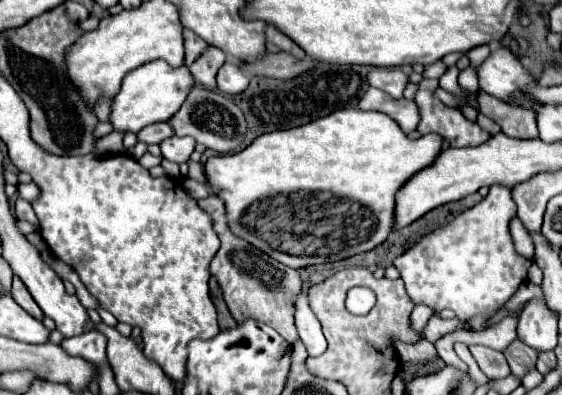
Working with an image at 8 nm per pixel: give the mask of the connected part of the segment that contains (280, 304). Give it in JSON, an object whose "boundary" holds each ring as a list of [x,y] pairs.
{"boundary":[[[218,195],[200,199],[198,205],[206,213],[212,215],[214,229],[222,241],[220,251],[212,259],[210,271],[212,271],[212,275],[216,275],[216,279],[222,287],[224,301],[226,301],[232,317],[238,323],[242,323],[244,319],[258,319],[258,321],[274,327],[288,343],[296,343],[298,333],[296,333],[296,325],[294,325],[294,301],[296,301],[298,293],[302,291],[302,279],[298,277],[298,273],[292,267],[286,267],[286,265],[278,263],[276,259],[270,259],[270,255],[258,251],[254,245],[246,243],[244,239],[238,239],[238,235],[234,235],[230,231],[230,227],[226,225],[226,209],[224,209],[222,199],[218,199]]]}

